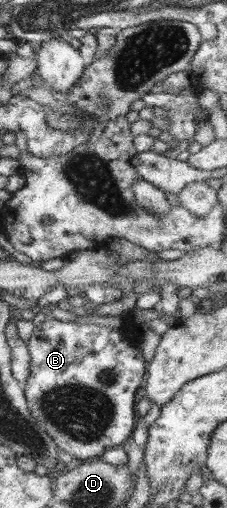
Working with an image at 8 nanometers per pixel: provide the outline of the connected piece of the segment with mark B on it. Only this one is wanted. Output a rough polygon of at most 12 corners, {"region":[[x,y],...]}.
{"region":[[47,317],[27,408],[83,462],[135,429],[137,325]]}

